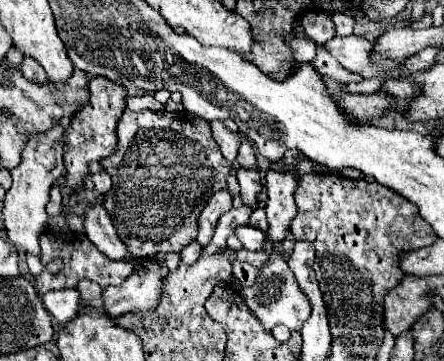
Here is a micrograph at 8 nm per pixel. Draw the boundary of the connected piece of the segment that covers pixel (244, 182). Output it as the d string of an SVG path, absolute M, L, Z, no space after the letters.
M237 170L237 180L241 184L241 200L243 204L251 206L251 210L257 208L257 194L261 192L261 174L257 170Z

